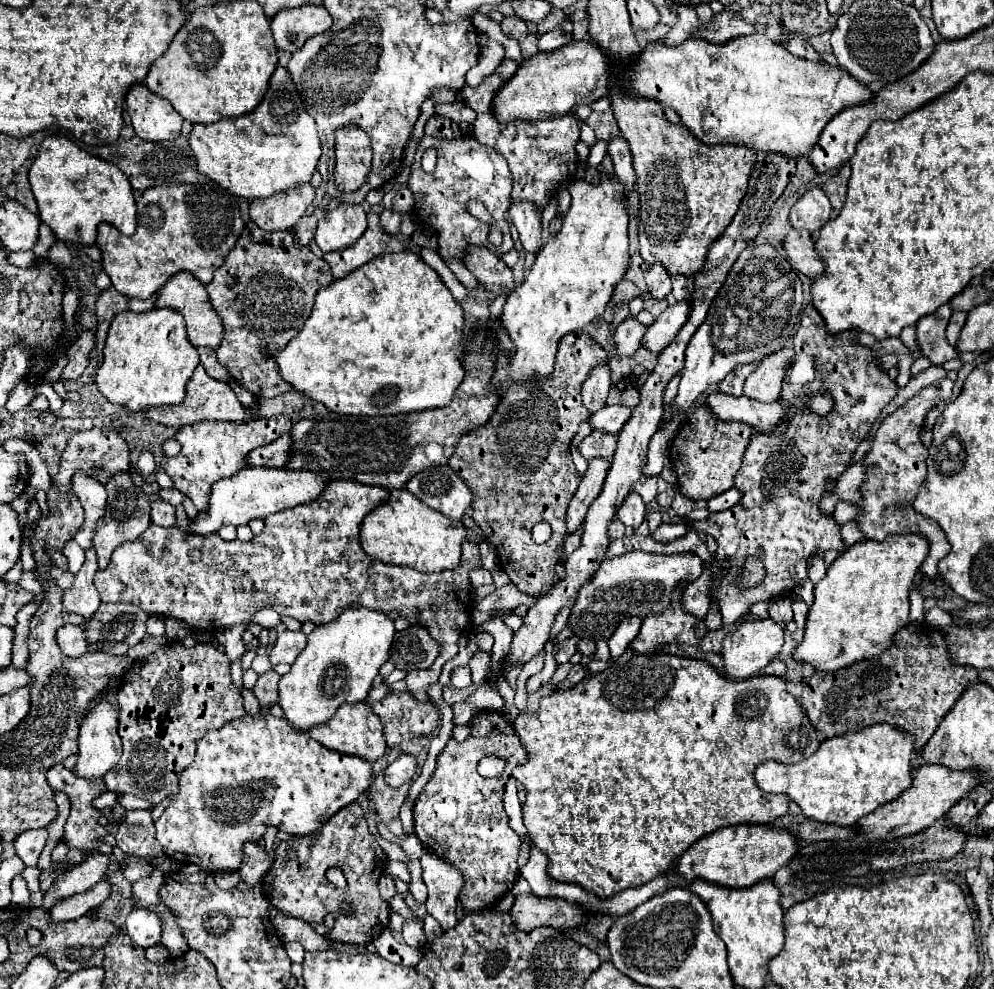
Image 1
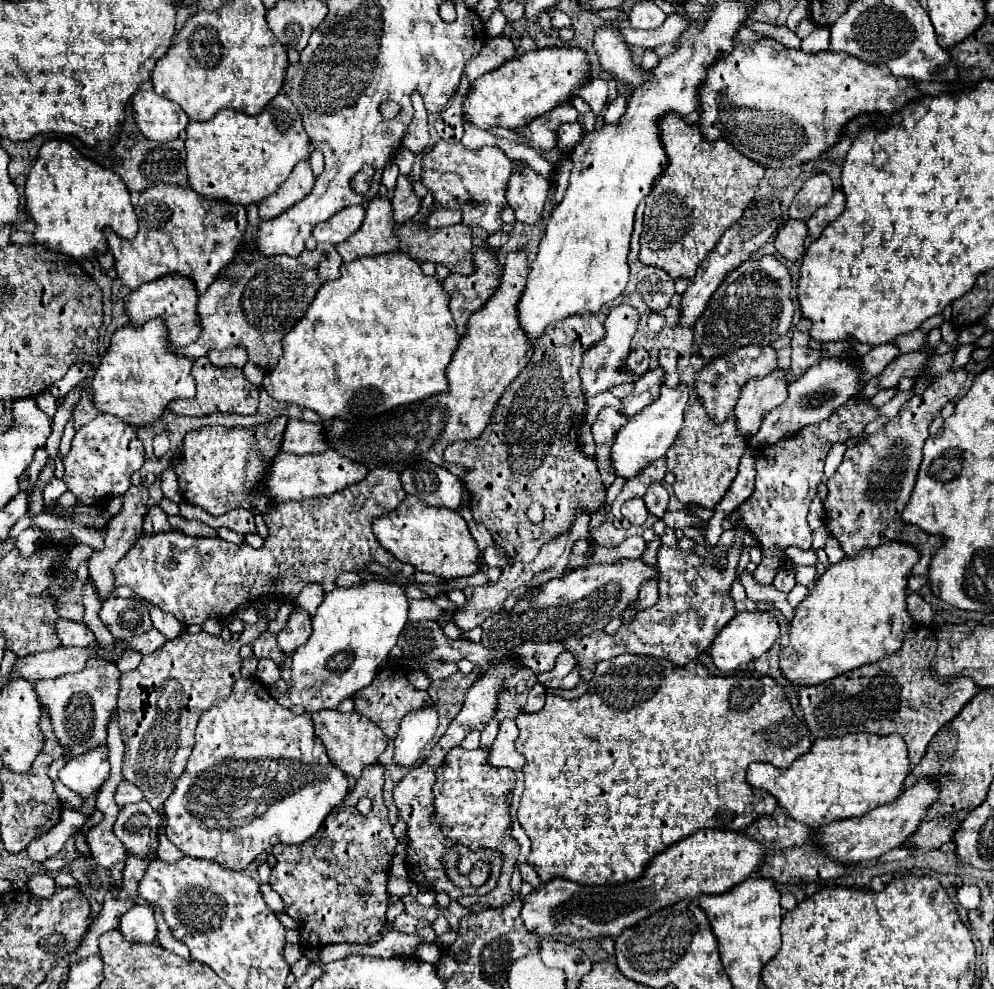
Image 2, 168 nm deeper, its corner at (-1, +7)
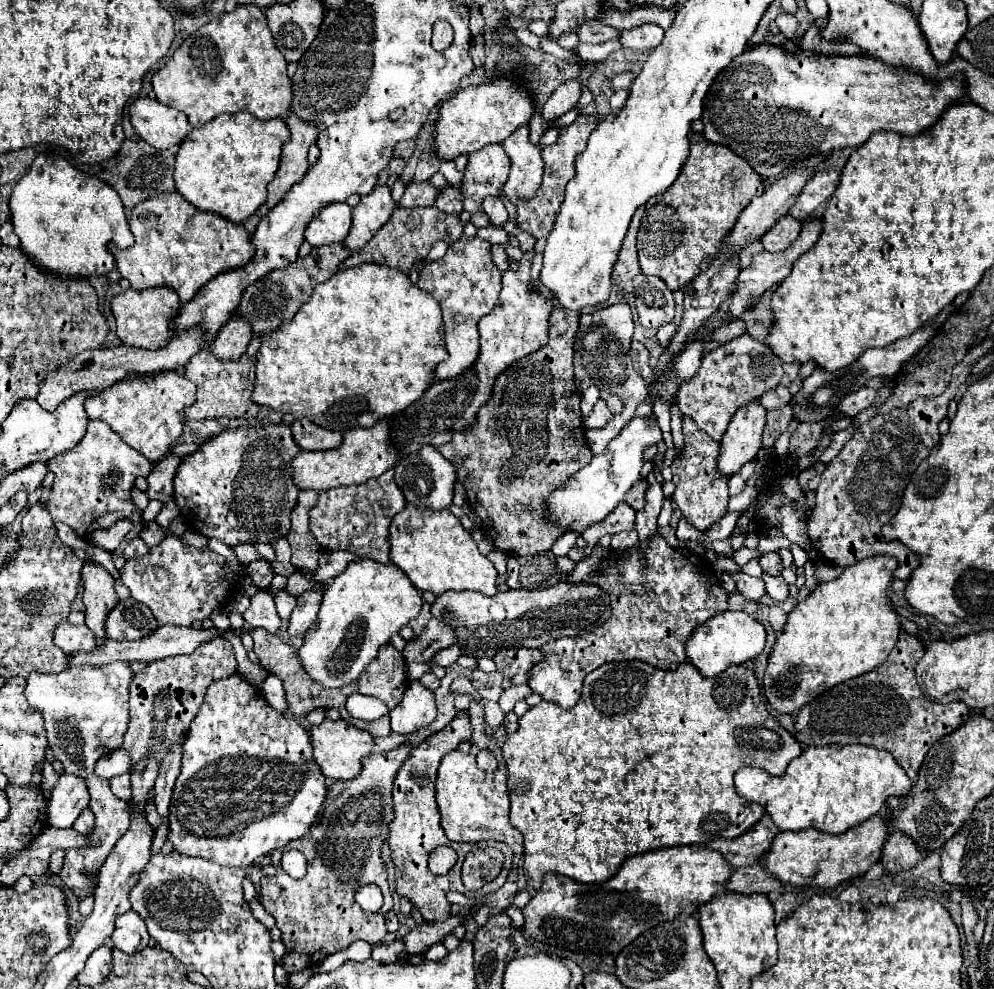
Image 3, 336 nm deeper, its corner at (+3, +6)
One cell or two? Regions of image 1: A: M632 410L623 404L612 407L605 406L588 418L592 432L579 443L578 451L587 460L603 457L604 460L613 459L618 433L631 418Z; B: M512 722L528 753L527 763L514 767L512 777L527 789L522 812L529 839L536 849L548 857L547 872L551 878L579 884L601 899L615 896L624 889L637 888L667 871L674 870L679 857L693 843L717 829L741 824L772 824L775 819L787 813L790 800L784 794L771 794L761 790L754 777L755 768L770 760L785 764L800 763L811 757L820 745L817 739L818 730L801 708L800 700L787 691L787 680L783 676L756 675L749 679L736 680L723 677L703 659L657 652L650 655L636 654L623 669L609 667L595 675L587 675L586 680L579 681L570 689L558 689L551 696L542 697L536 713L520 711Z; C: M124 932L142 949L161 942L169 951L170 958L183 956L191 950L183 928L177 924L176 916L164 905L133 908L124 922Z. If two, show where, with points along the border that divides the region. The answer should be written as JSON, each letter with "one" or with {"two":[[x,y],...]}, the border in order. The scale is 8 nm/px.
{"A":{"two":[[592,431],[600,429],[603,432],[617,436]]},"B":"one","C":{"two":[[148,909],[153,910],[162,919],[163,931],[161,933],[161,941]]}}

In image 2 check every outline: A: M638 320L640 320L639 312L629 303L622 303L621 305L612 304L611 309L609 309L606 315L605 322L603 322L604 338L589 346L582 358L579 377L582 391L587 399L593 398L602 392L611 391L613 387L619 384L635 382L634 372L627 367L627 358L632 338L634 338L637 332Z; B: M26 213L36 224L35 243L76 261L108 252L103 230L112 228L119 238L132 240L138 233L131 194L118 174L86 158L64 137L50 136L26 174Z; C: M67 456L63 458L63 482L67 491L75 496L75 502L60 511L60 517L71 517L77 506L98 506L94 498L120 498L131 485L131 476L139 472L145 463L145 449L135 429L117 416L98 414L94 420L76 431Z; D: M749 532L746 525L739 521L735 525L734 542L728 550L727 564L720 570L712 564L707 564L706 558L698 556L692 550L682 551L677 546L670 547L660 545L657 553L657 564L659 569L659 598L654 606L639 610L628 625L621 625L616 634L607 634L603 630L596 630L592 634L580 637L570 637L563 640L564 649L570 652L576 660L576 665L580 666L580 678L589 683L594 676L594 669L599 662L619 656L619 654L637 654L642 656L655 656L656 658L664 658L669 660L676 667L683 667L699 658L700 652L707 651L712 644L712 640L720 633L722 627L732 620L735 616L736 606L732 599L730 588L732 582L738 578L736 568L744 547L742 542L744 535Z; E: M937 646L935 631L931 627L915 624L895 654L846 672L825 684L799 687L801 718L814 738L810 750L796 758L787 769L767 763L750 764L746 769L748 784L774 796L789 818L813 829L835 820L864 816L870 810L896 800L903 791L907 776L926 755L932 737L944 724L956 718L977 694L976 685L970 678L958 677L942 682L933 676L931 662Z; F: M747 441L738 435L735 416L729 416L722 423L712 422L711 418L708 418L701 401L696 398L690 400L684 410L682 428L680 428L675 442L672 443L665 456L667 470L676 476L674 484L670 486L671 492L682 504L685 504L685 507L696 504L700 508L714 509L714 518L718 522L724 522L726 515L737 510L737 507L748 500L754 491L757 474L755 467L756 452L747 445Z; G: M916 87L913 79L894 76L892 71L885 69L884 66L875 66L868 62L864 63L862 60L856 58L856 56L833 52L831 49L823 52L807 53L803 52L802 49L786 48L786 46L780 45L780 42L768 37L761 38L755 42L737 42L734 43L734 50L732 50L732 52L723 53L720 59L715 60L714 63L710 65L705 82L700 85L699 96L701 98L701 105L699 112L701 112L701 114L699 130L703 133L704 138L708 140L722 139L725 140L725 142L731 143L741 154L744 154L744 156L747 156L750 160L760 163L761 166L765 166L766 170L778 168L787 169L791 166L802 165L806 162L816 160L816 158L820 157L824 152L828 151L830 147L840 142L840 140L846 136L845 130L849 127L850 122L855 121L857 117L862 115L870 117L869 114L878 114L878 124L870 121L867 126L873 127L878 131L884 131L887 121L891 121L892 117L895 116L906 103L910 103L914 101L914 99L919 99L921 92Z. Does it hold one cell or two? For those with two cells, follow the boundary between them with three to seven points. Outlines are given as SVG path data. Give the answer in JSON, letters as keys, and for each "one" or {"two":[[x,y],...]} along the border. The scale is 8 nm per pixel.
{"A":"one","B":"one","C":"one","D":"one","E":{"two":[[814,739],[858,731],[878,735],[897,733],[905,743],[907,757],[913,766]]},"F":{"two":[[748,446],[739,460],[735,477],[714,508]]},"G":"one"}

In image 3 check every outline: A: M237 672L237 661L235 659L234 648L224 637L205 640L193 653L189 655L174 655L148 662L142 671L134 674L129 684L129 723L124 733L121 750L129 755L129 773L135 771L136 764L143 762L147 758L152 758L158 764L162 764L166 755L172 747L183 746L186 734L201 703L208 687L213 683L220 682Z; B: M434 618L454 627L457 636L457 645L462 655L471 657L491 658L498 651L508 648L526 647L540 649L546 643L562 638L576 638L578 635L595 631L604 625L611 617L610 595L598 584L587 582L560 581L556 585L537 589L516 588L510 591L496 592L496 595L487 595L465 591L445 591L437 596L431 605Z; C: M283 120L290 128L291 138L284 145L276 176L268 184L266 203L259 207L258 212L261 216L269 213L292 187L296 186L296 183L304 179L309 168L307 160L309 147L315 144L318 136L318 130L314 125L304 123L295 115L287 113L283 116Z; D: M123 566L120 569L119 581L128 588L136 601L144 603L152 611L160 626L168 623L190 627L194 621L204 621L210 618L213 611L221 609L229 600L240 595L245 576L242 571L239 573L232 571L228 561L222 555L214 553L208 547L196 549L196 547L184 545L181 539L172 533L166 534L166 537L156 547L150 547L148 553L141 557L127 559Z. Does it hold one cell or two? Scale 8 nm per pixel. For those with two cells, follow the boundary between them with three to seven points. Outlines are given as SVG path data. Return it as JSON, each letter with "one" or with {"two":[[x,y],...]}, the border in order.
{"A":"one","B":"one","C":"one","D":"one"}

